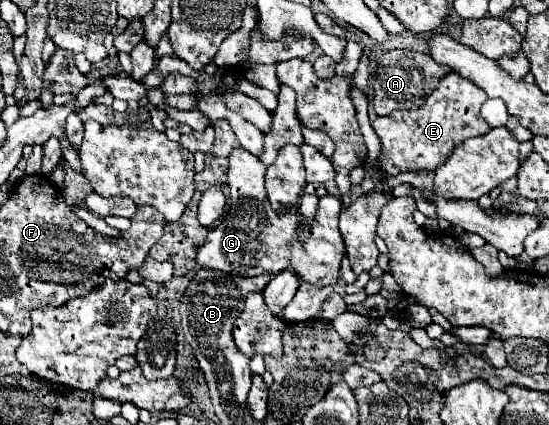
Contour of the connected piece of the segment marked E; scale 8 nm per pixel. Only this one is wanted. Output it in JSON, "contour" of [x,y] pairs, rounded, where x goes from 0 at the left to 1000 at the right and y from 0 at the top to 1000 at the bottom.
{"contour":[[[818,169],[800,188],[796,212],[778,231],[767,254],[756,259],[723,259],[709,273],[687,273],[676,292],[694,325],[694,395],[705,409],[727,405],[763,405],[763,400],[792,400],[811,386],[818,362],[832,339],[847,325],[887,315],[894,301],[876,278],[872,259],[883,240],[883,216],[862,193],[840,184],[829,169]]]}

